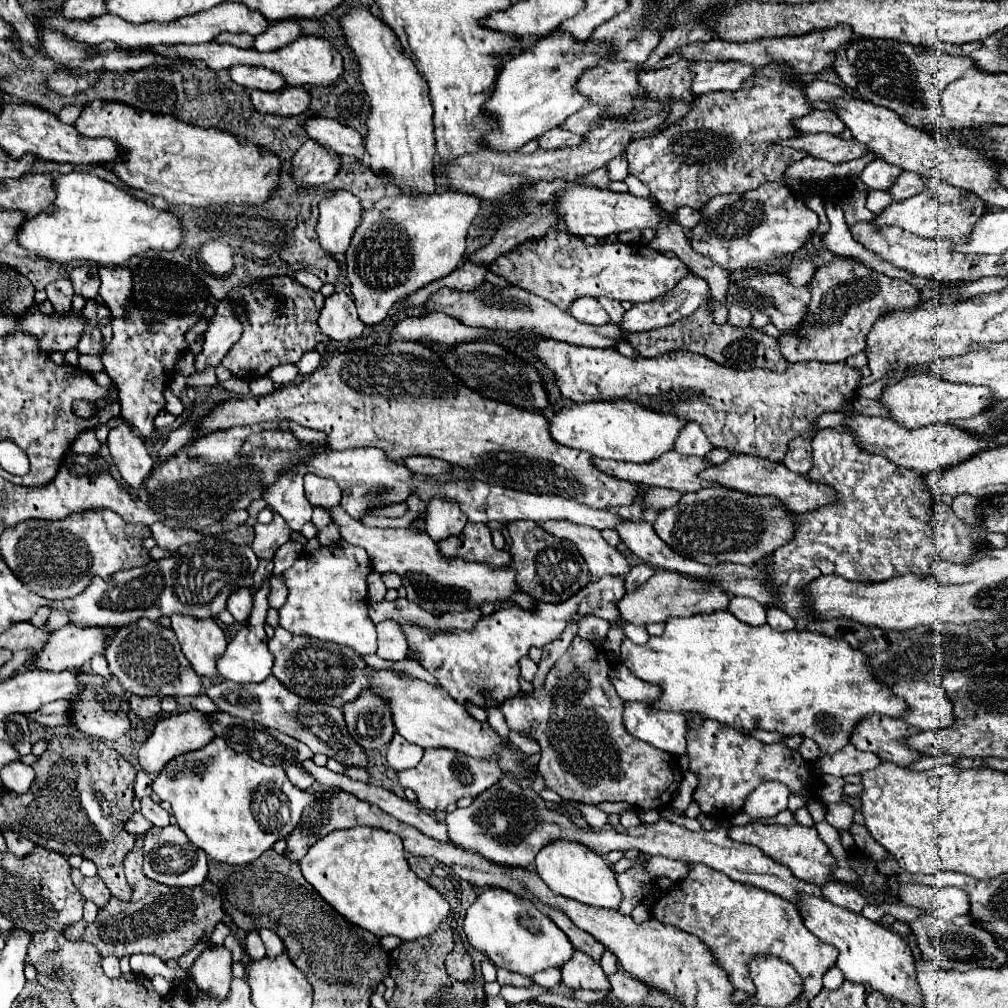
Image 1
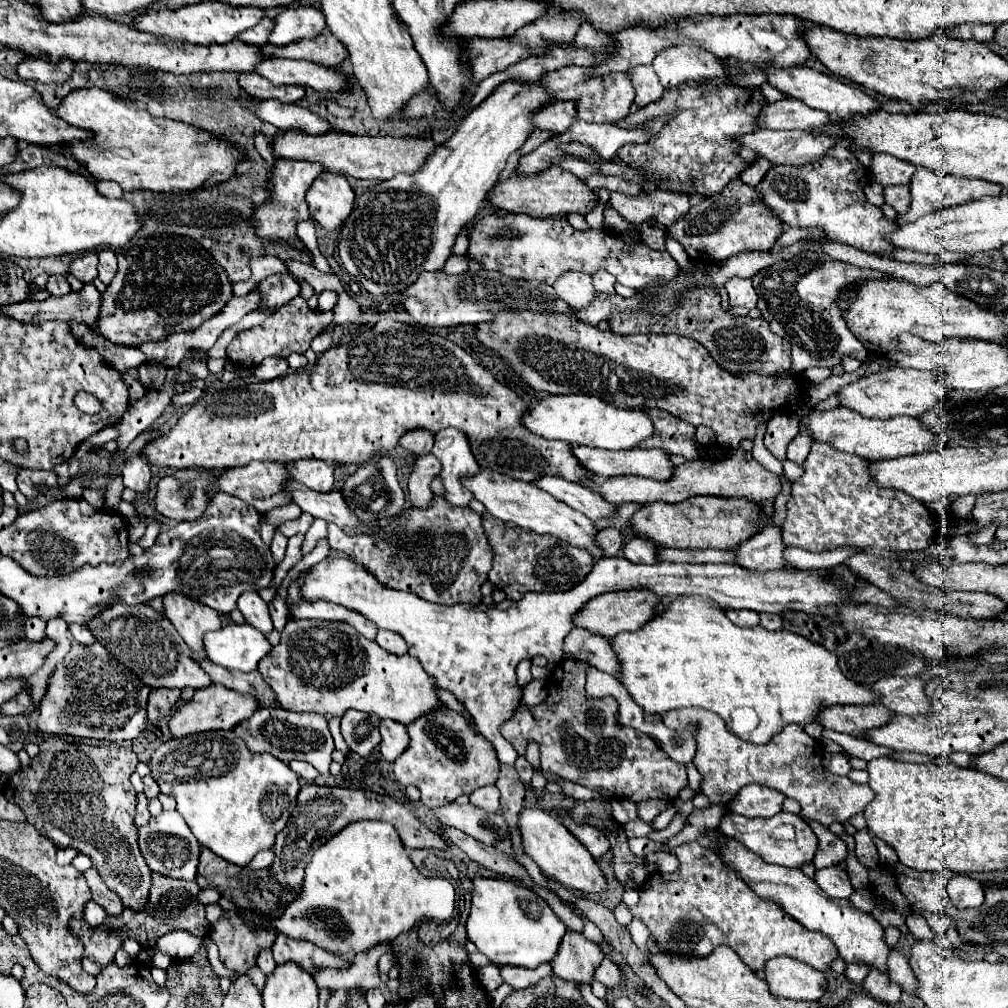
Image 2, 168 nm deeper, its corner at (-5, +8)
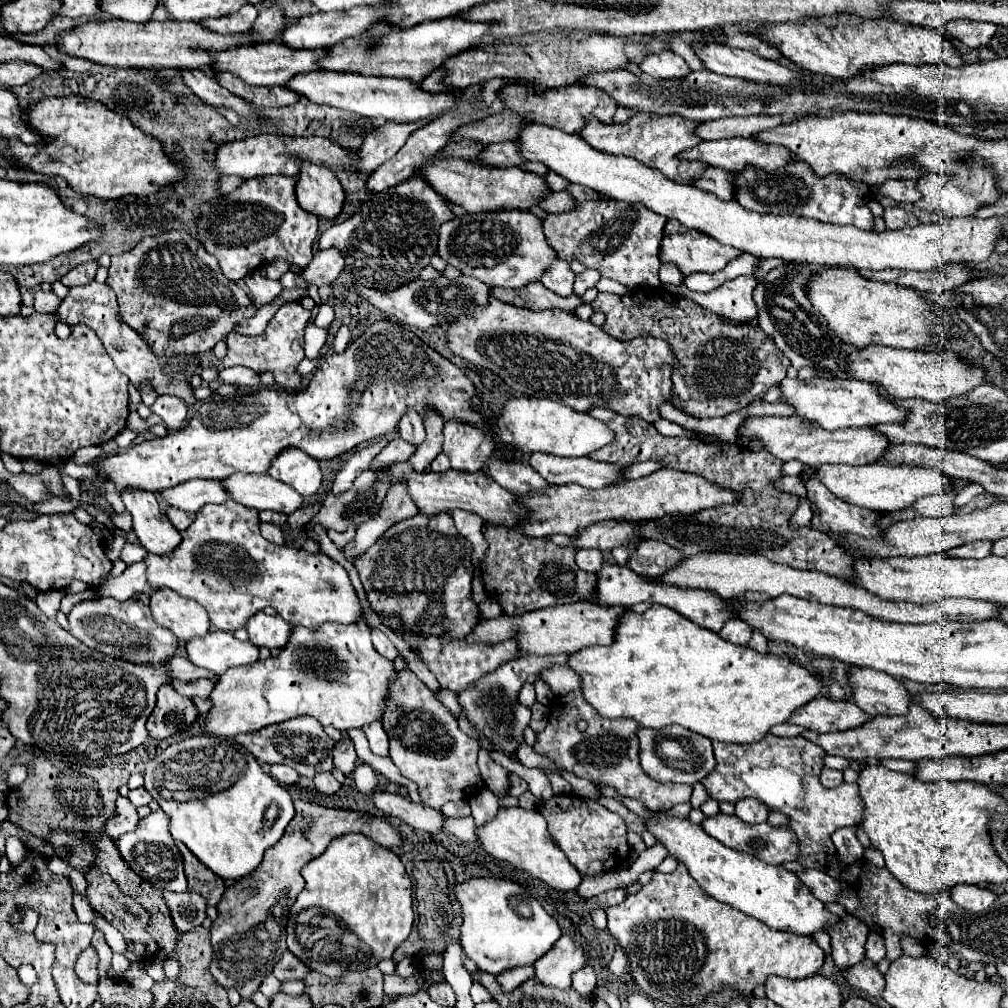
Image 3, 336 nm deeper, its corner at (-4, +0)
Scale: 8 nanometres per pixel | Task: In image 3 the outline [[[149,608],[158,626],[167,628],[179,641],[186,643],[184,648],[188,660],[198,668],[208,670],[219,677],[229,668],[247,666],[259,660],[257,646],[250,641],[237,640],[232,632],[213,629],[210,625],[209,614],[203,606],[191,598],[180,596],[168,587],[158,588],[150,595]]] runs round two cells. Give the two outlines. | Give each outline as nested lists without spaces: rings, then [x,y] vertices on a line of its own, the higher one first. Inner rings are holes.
[[[168,587],[158,588],[150,595],[149,608],[154,622],[170,630],[179,641],[186,643],[212,629],[209,614],[203,606]]]
[[[213,628],[202,637],[186,641],[184,648],[194,666],[218,677],[229,668],[247,666],[259,660],[259,648],[252,642],[237,640],[234,633]]]

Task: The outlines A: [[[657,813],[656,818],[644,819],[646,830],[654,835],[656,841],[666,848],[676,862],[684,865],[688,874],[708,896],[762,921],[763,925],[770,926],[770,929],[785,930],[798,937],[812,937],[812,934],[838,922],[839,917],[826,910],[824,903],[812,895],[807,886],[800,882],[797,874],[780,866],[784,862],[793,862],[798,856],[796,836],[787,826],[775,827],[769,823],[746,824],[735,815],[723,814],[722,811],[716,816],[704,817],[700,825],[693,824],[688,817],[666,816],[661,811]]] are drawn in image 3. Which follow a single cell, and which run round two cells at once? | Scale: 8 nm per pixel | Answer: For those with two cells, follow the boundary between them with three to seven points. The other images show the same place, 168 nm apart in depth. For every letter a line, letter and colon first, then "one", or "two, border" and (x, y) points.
A: two, border (700, 825), (711, 837), (715, 837), (724, 845), (749, 853), (766, 863), (779, 865)

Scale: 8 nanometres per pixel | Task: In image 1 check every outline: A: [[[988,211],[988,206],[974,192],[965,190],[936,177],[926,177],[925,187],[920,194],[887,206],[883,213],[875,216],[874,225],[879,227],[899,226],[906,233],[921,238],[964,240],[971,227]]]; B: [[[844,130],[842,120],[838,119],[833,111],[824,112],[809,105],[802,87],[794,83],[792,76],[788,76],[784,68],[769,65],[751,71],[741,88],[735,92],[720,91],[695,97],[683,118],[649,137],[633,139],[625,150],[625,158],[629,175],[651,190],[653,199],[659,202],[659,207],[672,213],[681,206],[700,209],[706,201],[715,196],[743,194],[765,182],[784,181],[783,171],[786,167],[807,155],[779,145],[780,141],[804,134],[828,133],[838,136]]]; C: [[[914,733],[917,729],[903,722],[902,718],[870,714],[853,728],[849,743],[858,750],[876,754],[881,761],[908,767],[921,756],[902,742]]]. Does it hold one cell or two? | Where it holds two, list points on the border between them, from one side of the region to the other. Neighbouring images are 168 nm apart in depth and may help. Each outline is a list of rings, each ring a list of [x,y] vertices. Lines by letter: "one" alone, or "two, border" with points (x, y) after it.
A: one
B: two, border (812, 108), (809, 112), (797, 117), (792, 122), (792, 127), (799, 134)
C: one

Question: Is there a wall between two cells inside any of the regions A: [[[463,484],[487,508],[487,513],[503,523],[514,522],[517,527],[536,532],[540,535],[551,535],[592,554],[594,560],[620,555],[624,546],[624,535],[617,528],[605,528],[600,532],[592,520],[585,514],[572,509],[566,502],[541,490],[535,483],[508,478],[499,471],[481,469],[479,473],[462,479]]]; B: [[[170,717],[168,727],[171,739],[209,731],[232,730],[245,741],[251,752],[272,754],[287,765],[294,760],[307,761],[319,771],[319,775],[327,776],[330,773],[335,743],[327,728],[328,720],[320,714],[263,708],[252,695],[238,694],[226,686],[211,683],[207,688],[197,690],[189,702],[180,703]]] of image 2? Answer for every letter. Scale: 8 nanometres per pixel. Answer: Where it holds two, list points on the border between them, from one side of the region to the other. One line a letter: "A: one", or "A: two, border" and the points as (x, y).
A: two, border (598, 532), (595, 535), (595, 542), (606, 556)
B: two, border (261, 706), (250, 716), (236, 724), (233, 730)

